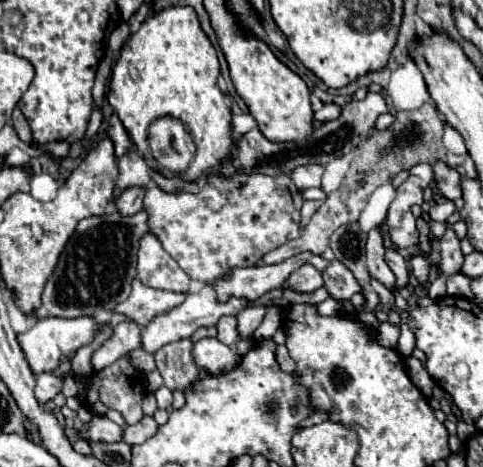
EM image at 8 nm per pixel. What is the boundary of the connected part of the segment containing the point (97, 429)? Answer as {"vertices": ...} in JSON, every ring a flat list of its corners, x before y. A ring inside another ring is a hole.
{"vertices":[[93,415,91,421,87,423,87,429,79,431,81,437,89,437,93,441,105,441,105,443,113,443,113,441,121,441,123,435,123,427,119,427,117,423,109,421,103,415]]}

